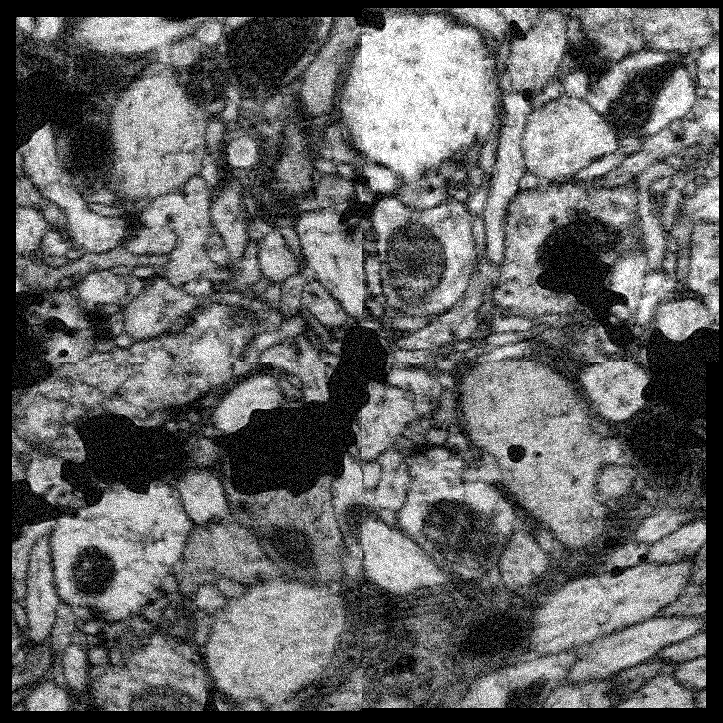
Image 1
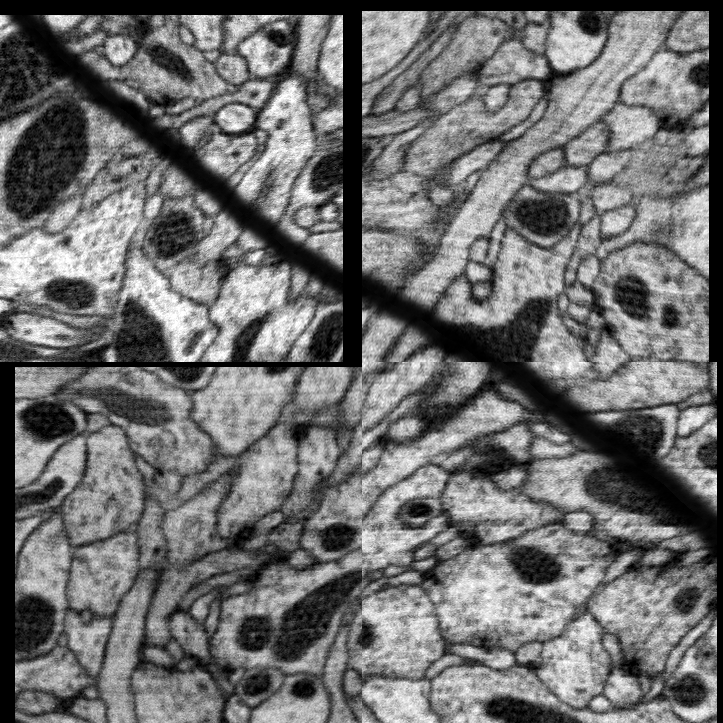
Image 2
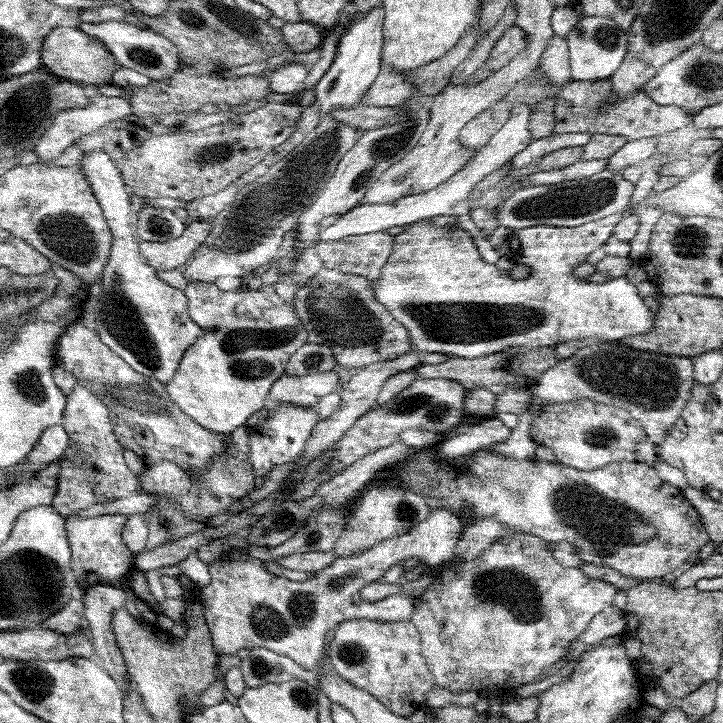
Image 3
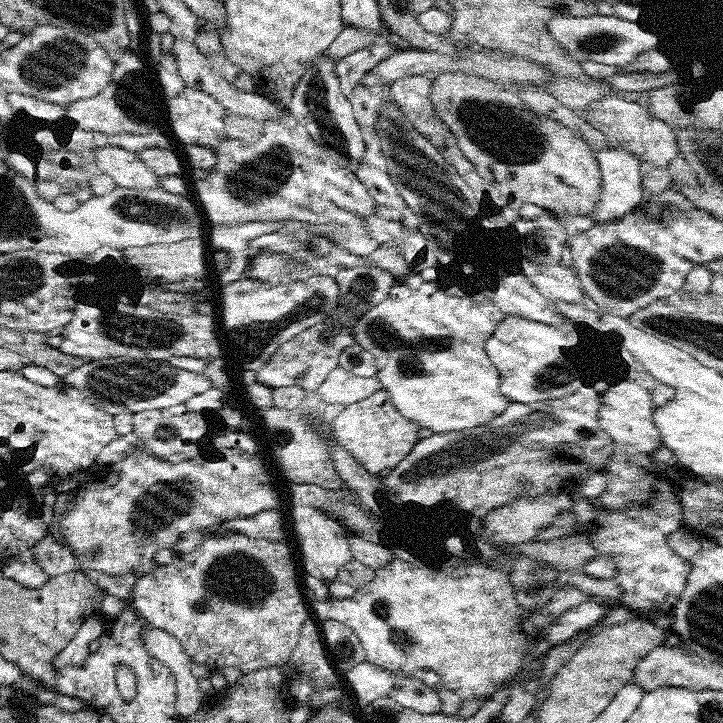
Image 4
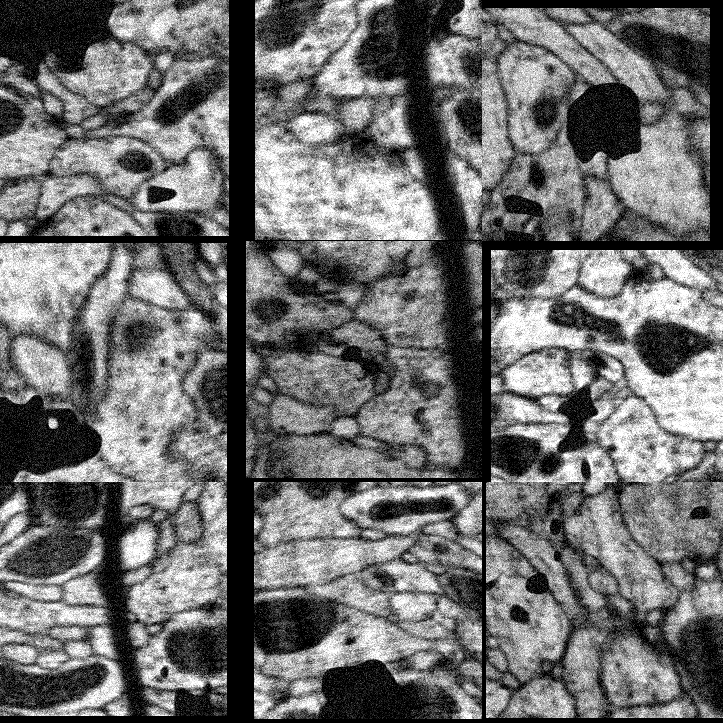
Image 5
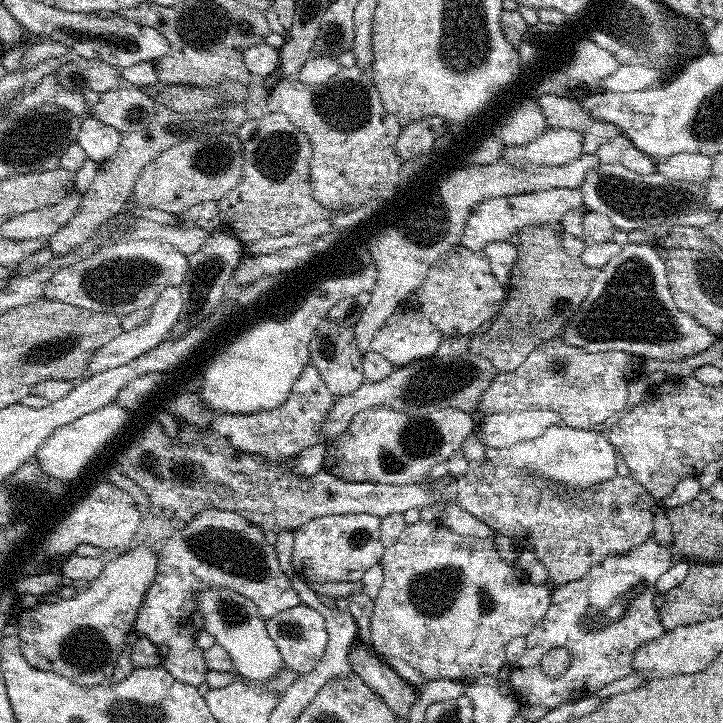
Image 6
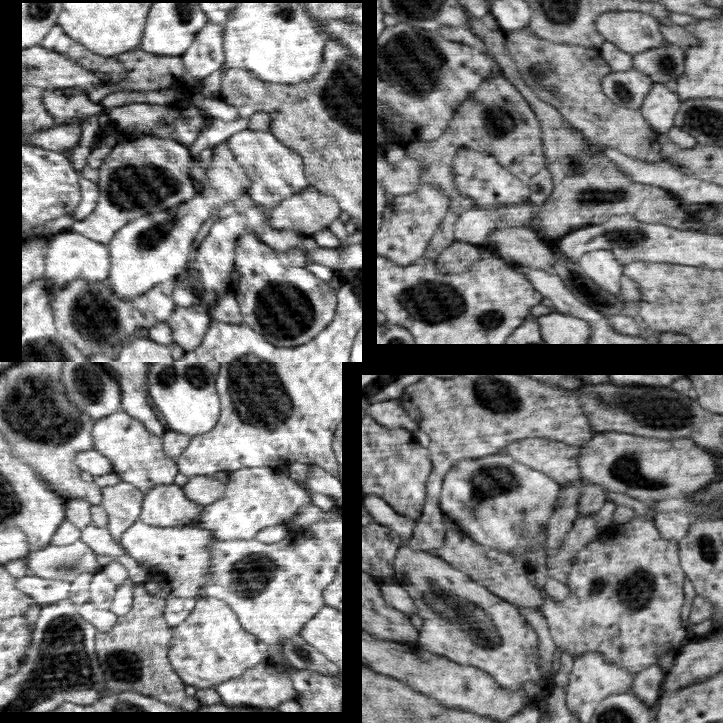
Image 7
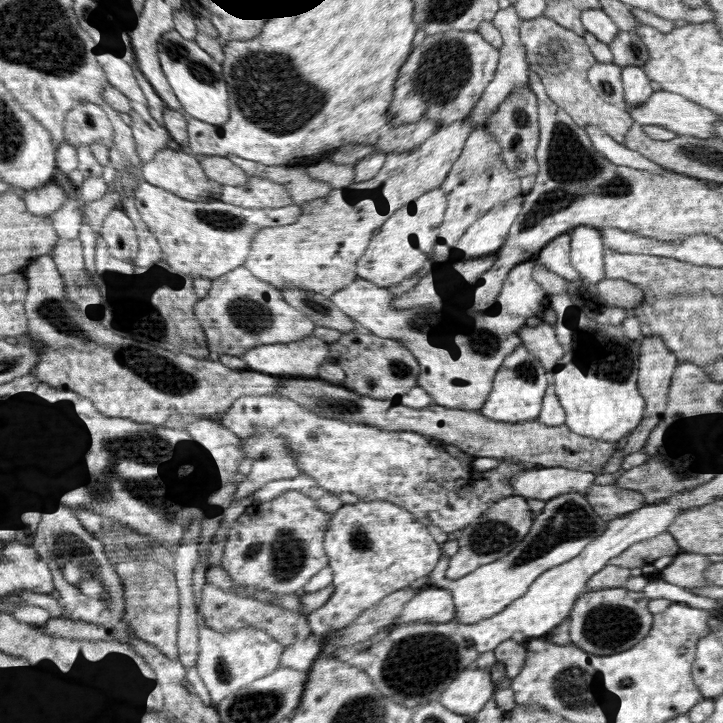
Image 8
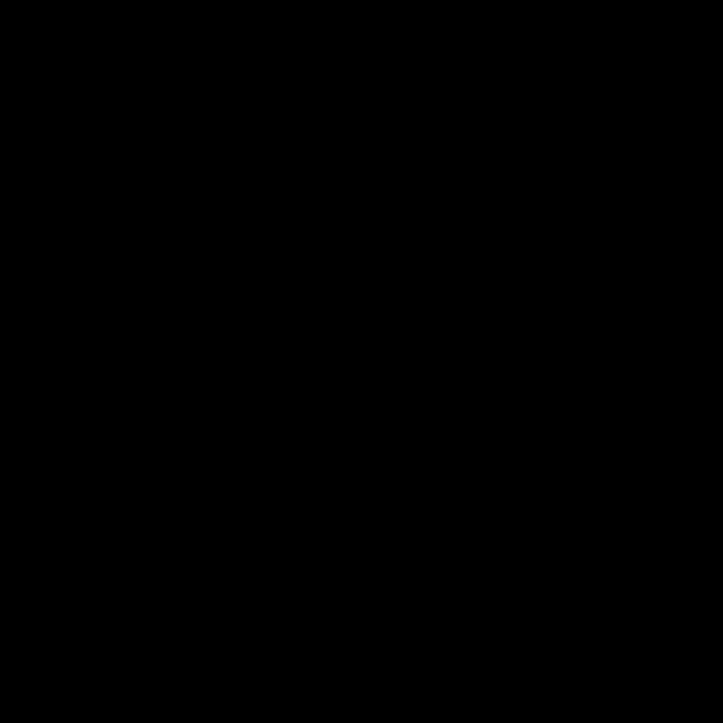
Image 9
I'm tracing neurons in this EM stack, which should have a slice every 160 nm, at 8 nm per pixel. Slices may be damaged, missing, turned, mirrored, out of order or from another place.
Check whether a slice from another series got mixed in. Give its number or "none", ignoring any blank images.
1

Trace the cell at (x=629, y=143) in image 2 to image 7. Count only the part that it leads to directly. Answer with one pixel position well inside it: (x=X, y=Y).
(x=139, y=458)

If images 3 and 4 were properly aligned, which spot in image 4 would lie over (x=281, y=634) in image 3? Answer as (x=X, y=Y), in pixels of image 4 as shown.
(x=400, y=654)

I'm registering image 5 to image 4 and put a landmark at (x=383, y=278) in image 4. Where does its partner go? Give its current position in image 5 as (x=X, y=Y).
(x=618, y=284)

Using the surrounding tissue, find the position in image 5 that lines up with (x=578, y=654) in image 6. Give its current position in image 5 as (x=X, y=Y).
(x=437, y=409)

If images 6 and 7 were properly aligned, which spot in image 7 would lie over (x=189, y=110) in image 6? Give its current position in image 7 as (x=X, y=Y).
(x=573, y=83)

